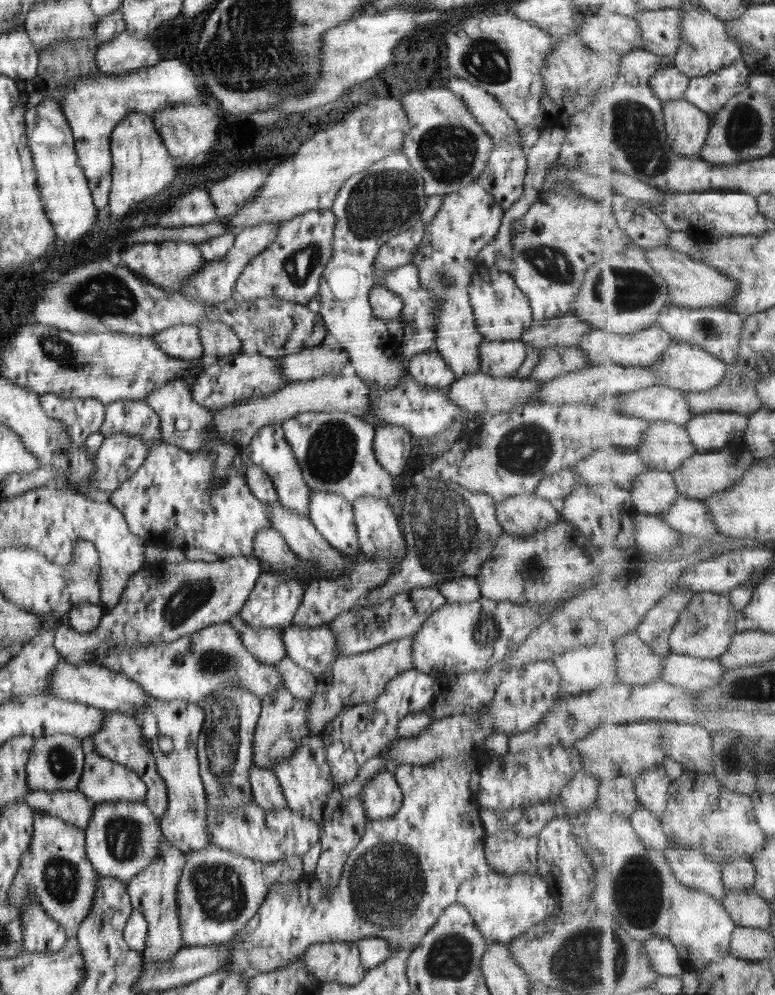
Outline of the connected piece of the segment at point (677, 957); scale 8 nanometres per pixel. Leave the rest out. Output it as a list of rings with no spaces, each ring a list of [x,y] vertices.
[[[656,935],[645,941],[645,948],[662,975],[682,977],[682,974],[690,970],[687,961],[682,958],[680,949],[668,937]]]

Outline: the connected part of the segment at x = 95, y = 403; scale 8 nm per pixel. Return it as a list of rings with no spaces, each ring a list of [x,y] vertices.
[[[54,393],[42,394],[39,399],[50,418],[67,424],[73,445],[84,444],[105,419],[105,405],[96,399],[64,398]]]

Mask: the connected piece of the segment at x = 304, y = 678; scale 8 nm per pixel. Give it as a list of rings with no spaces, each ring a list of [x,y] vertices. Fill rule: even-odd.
[[[285,656],[275,669],[281,674],[283,684],[291,694],[309,702],[317,692],[317,678],[310,672],[300,668],[290,657]]]

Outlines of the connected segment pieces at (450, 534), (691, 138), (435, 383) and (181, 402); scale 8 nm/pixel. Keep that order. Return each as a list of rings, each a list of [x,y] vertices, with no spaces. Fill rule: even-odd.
[[[417,478],[408,487],[403,487],[406,492],[404,512],[402,512],[402,530],[406,539],[407,553],[401,561],[399,569],[381,587],[367,592],[365,598],[358,605],[376,606],[392,598],[399,592],[406,592],[413,588],[438,588],[442,583],[447,583],[460,576],[476,577],[480,572],[481,564],[489,558],[495,542],[503,534],[498,524],[495,500],[490,495],[472,492],[453,482],[436,480],[435,478]]]
[[[687,98],[665,102],[672,146],[684,156],[701,156],[715,126],[713,114]]]
[[[436,349],[412,356],[406,365],[412,379],[426,387],[447,391],[457,378]]]
[[[183,378],[172,379],[168,383],[162,385],[158,389],[154,389],[146,398],[146,402],[156,411],[156,414],[160,417],[160,432],[161,438],[168,444],[173,444],[178,448],[183,448],[187,451],[201,450],[205,444],[209,444],[209,440],[218,438],[220,441],[222,438],[219,436],[219,432],[213,426],[213,414],[207,408],[200,406],[191,395],[191,390],[188,388],[186,381]]]

